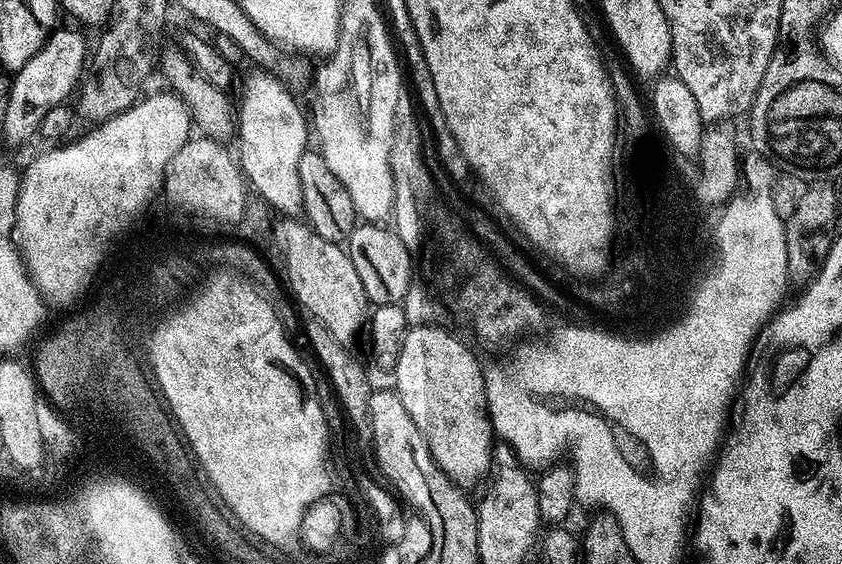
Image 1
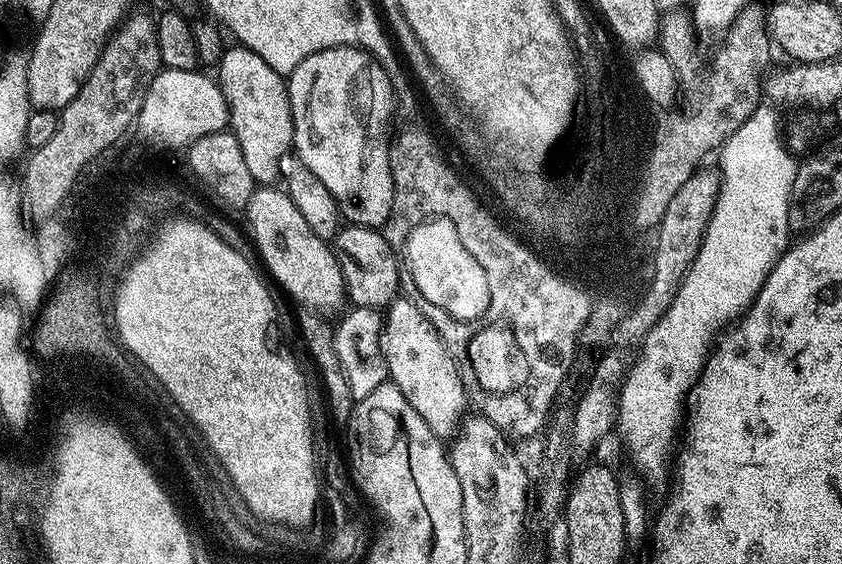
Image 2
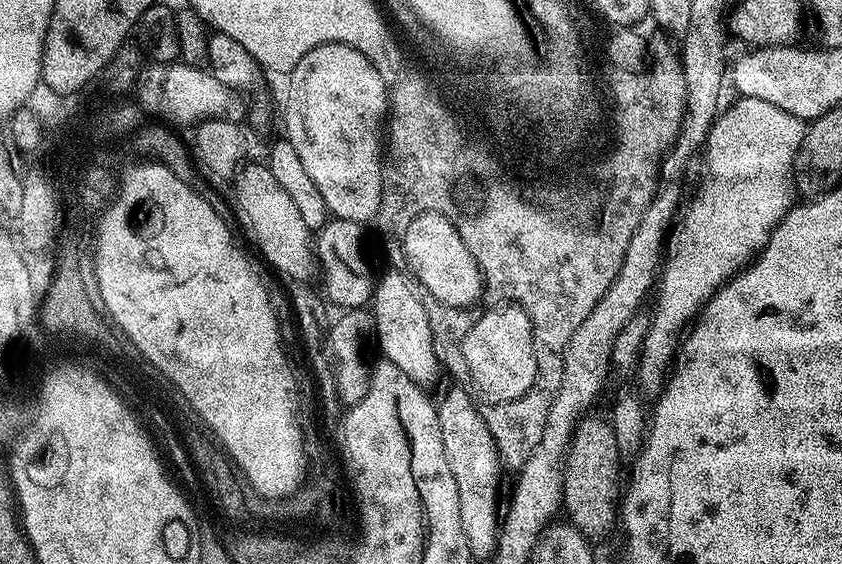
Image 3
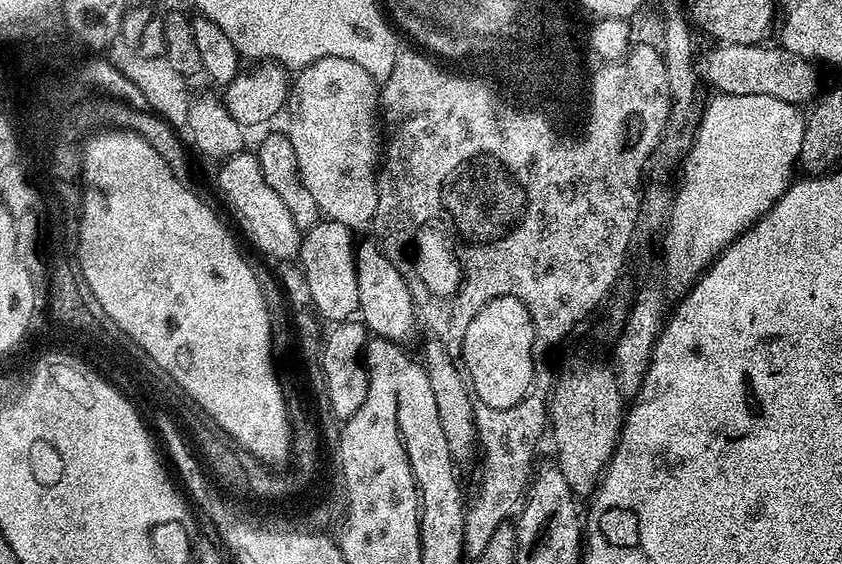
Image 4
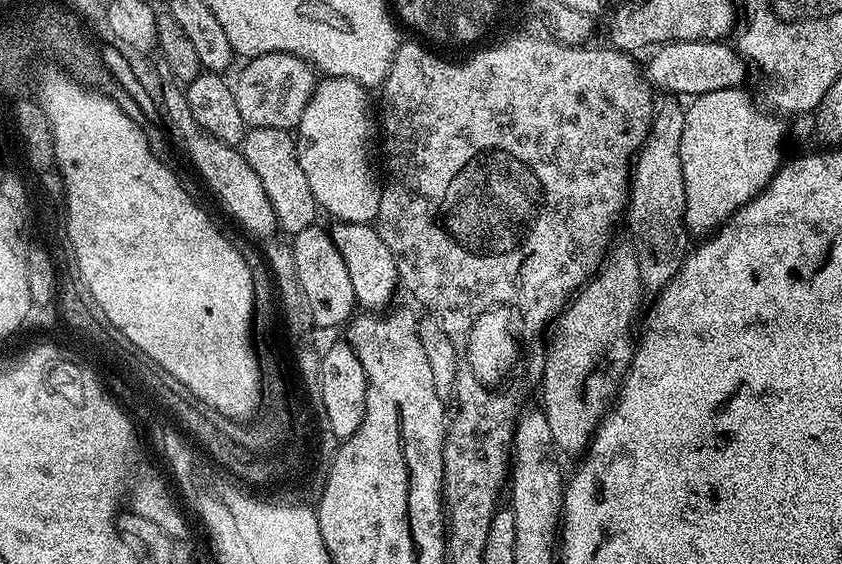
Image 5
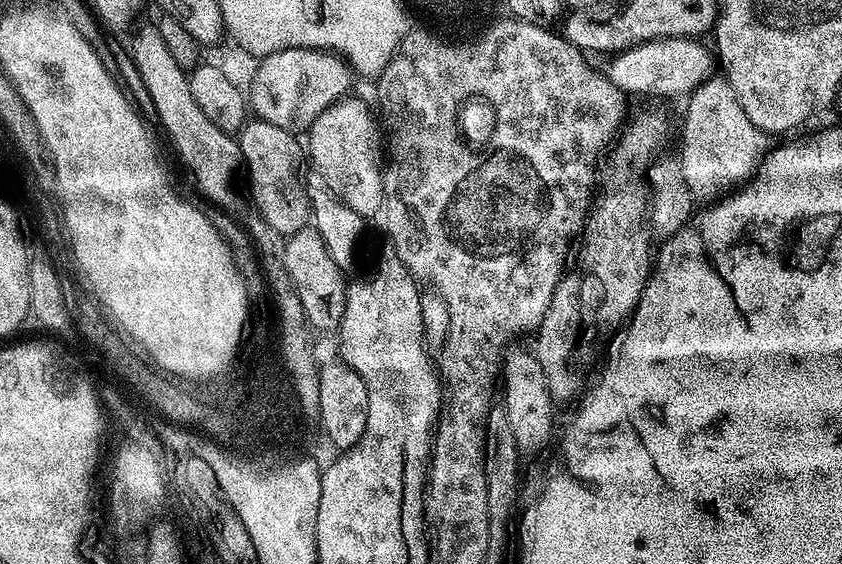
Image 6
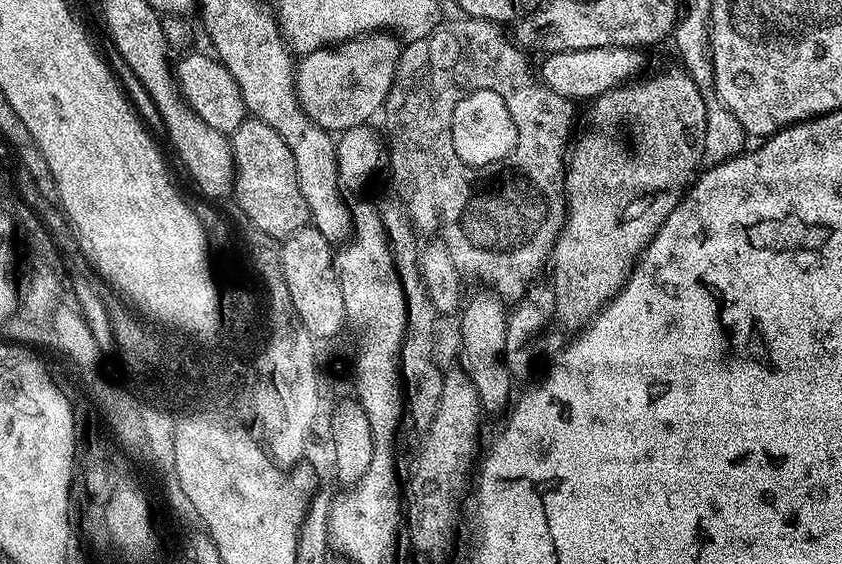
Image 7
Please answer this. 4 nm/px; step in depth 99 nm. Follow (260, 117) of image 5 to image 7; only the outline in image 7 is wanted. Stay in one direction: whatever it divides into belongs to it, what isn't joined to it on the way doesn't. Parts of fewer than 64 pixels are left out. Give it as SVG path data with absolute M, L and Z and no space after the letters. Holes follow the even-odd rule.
M381 30L355 40L346 40L339 46L319 48L301 55L296 64L296 97L300 100L302 110L315 124L333 134L367 125L371 121L368 119L383 109L384 100L390 94L401 51L401 41L395 35Z

